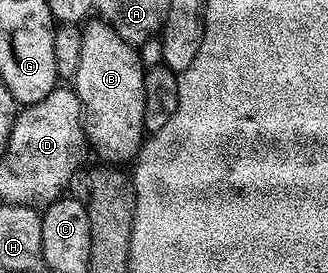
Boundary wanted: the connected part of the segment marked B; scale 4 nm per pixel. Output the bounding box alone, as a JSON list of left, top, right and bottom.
[74,19,146,167]

